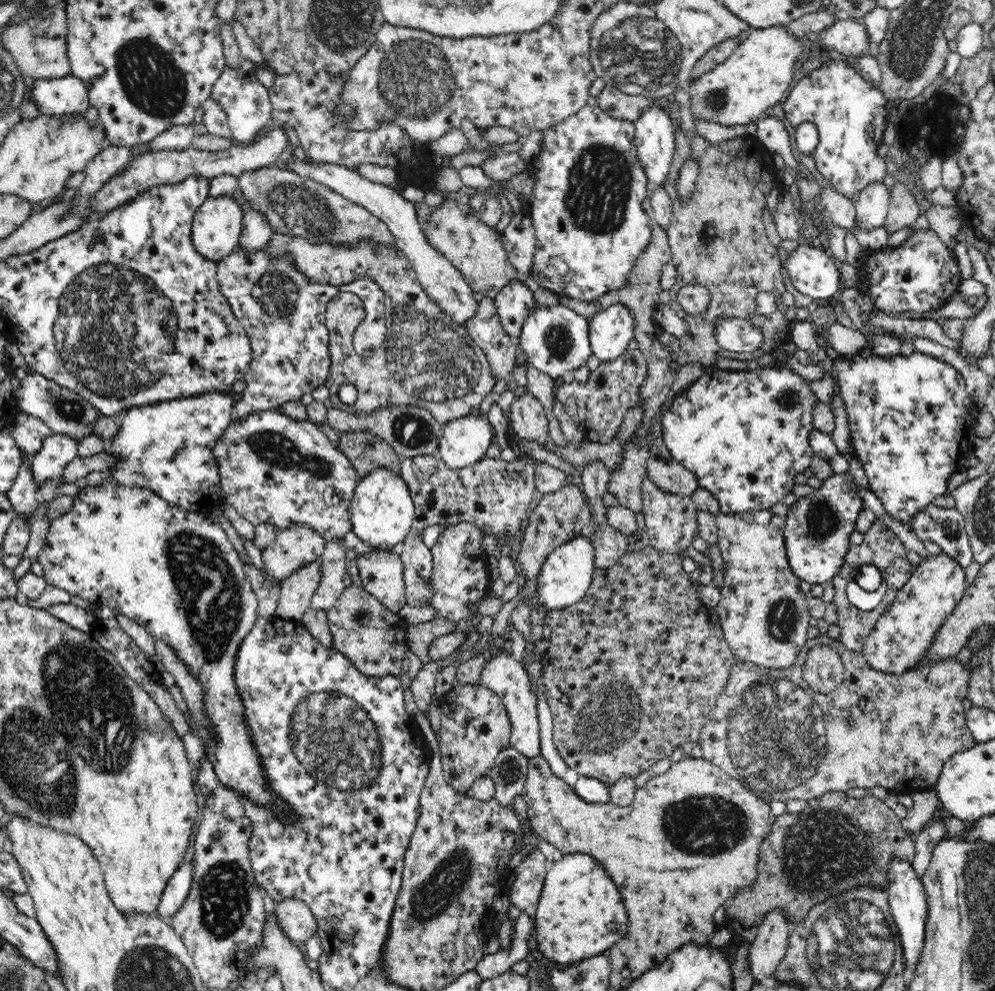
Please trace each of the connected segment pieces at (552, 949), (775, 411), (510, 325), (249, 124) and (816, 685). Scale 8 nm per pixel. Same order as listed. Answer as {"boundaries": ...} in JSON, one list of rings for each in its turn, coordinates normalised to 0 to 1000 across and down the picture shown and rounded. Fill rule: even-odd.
{"boundaries":[[[[570,862],[556,870],[555,875],[550,878],[545,902],[534,920],[540,953],[539,963],[545,963],[551,971],[560,973],[580,972],[599,964],[609,963],[609,960],[616,956],[631,938],[631,923],[625,904],[607,875],[591,862]]],[[[756,369],[747,374],[725,373],[721,370],[709,371],[706,379],[682,396],[682,399],[674,406],[673,410],[665,418],[665,440],[669,451],[677,464],[696,476],[702,483],[704,493],[712,494],[722,505],[723,515],[728,519],[740,519],[748,516],[774,516],[780,509],[786,508],[788,501],[796,497],[798,480],[803,476],[812,474],[819,458],[813,445],[813,438],[818,434],[816,428],[817,411],[820,400],[806,384],[805,378],[790,370],[764,371]]],[[[527,285],[513,286],[496,303],[507,334],[523,343],[529,322],[538,310],[535,295]]],[[[243,60],[239,71],[232,71],[231,68],[227,67],[227,71],[223,73],[213,88],[212,99],[220,103],[227,112],[229,127],[234,135],[233,141],[238,145],[251,145],[259,137],[259,133],[263,129],[267,129],[267,125],[271,123],[270,92],[257,79],[258,68],[259,66],[246,60]]],[[[832,651],[818,653],[807,670],[807,681],[819,698],[835,699],[847,686],[847,670],[843,660]]]]}

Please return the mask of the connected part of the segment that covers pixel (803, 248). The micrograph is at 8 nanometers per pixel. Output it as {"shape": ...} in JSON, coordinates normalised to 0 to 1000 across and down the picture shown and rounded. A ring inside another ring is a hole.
{"shape":[[[806,243],[803,249],[795,257],[792,257],[790,270],[794,275],[794,282],[796,282],[798,291],[806,298],[816,300],[817,303],[835,304],[840,302],[848,291],[844,271],[823,247]]]}

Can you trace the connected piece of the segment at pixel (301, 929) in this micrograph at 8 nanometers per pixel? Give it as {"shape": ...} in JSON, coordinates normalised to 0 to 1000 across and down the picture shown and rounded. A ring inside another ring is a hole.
{"shape":[[[287,906],[276,912],[276,921],[284,941],[293,951],[305,954],[314,945],[319,945],[320,931],[305,908]]]}

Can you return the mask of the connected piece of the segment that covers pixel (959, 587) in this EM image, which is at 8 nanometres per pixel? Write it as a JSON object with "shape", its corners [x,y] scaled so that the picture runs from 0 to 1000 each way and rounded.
{"shape":[[[947,558],[926,565],[870,643],[865,659],[872,670],[878,676],[897,681],[909,680],[929,670],[943,635],[959,618],[971,594],[969,574],[955,560]]]}

